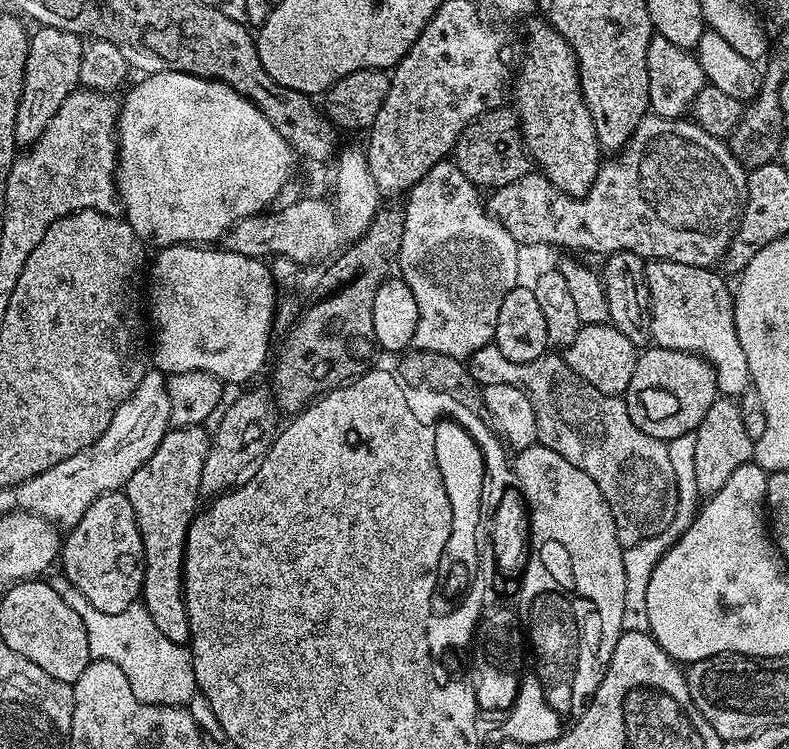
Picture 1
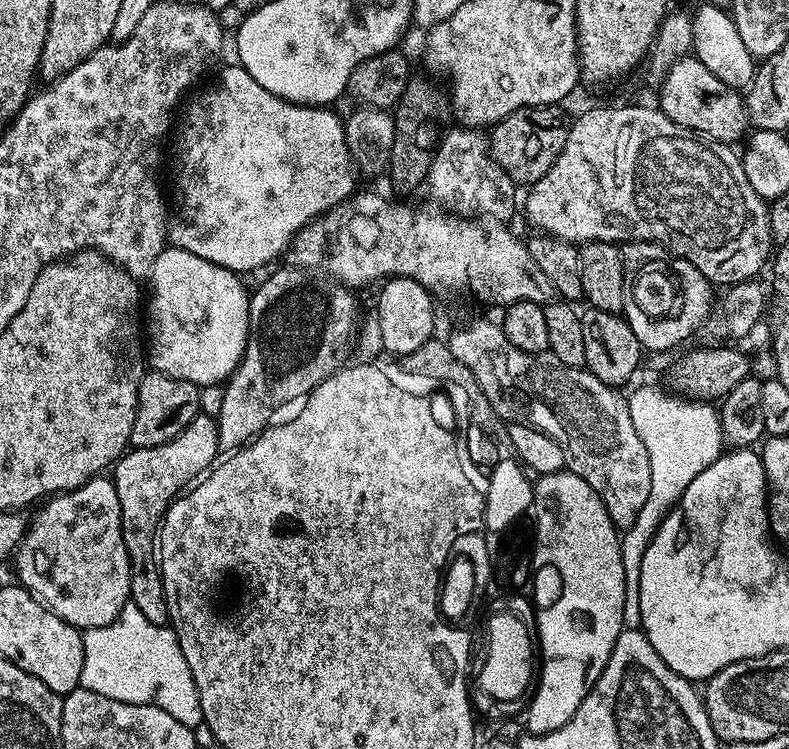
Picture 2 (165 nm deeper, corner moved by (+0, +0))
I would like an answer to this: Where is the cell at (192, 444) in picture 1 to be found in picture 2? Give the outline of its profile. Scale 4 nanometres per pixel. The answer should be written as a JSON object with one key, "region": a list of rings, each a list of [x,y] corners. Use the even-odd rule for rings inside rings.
{"region":[[[199,415],[190,421],[185,428],[170,442],[153,448],[132,448],[116,461],[110,479],[116,487],[118,506],[120,507],[120,521],[122,522],[122,542],[126,546],[128,560],[132,563],[130,570],[130,602],[150,618],[150,622],[164,626],[170,617],[166,598],[162,590],[162,574],[158,563],[158,529],[160,521],[168,505],[181,495],[197,478],[203,477],[217,463],[220,446],[220,426],[217,417]]]}

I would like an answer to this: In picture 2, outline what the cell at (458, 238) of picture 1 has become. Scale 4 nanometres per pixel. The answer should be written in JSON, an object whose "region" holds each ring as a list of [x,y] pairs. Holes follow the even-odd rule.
{"region":[[[472,126],[456,127],[439,137],[432,153],[427,187],[432,187],[433,194],[448,203],[445,205],[454,206],[457,213],[479,214],[496,222],[508,222],[512,211],[518,208],[518,185],[512,181],[510,174],[506,174],[506,170],[502,170],[502,166],[498,166],[490,151],[489,137],[480,133],[483,131]]]}

